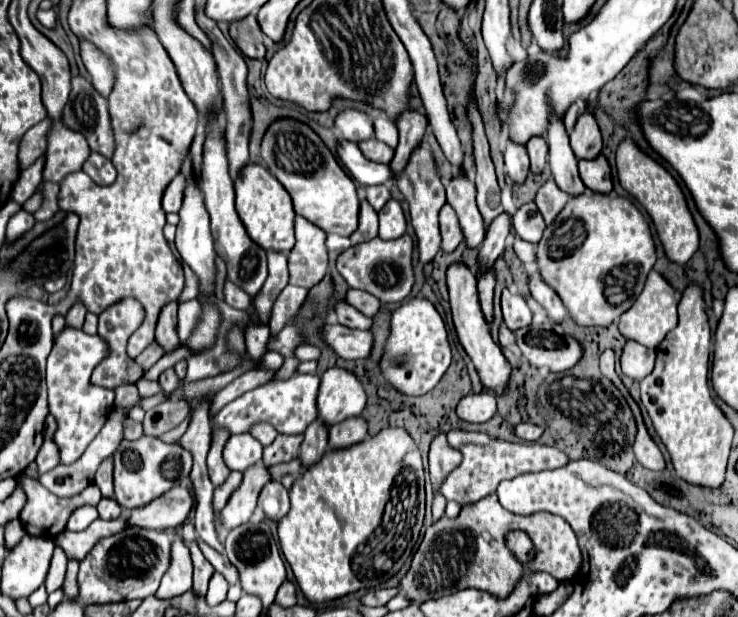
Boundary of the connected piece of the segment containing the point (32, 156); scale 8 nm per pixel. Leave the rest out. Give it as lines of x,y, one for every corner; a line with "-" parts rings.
42,120
40,124
36,124
34,128
30,128
24,134
22,144
20,144
20,160
22,160
20,166
22,166
22,170
28,168
30,164
34,164
34,160
44,154
48,130
50,130
50,124
46,120

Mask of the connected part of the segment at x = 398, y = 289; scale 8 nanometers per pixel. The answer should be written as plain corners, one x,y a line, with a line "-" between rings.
408,234
396,240
382,240
376,236
368,242
362,242
344,250
338,256
336,268
344,276
344,280
350,284
350,288
366,290
374,294
380,302
394,304
394,302
402,302
414,286
412,252
414,252
414,240

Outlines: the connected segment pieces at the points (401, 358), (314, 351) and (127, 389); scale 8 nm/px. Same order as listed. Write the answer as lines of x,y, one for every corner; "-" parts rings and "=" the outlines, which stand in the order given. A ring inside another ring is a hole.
412,298
392,312
390,338
384,358
380,360
382,376
402,394
420,396
430,392
448,370
452,360
452,348
448,342
446,324
436,306
426,298
=
302,344
300,348
298,348
298,354
296,354
302,362
304,360
316,360
316,358
320,358
320,348
318,346
312,346
312,344
=
120,386
116,392
116,406
122,406
122,408
130,408
132,412
132,418
134,420
142,420
144,418
144,410
140,408
140,392
136,386

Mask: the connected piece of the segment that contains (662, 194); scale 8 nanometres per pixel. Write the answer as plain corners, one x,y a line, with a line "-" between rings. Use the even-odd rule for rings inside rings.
630,138
620,142
618,152
616,152
616,166
618,166
618,178
620,178
622,188
628,190
646,208
652,222
656,224
658,236
666,248
666,256
678,264
688,262
692,254
698,250
700,234
694,224
692,212
688,208
686,196
680,184
676,182
676,178
656,158
642,152
642,148

